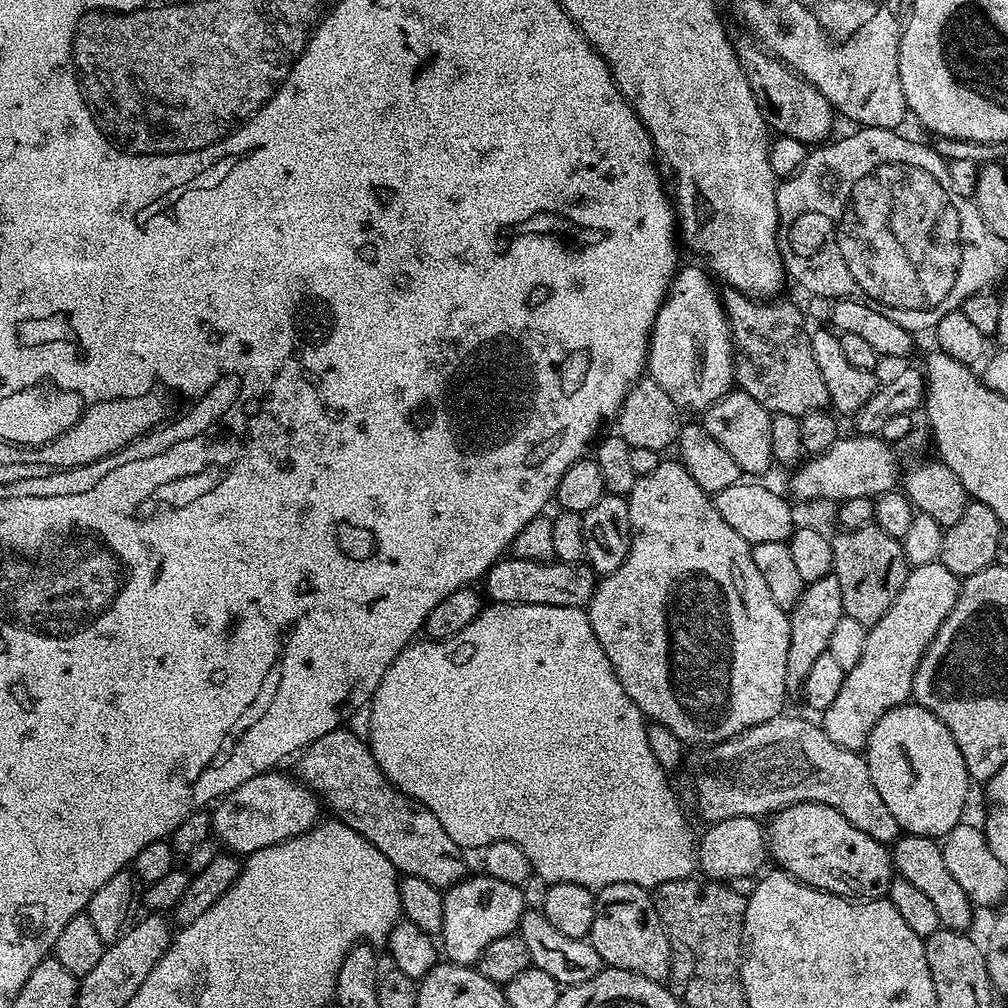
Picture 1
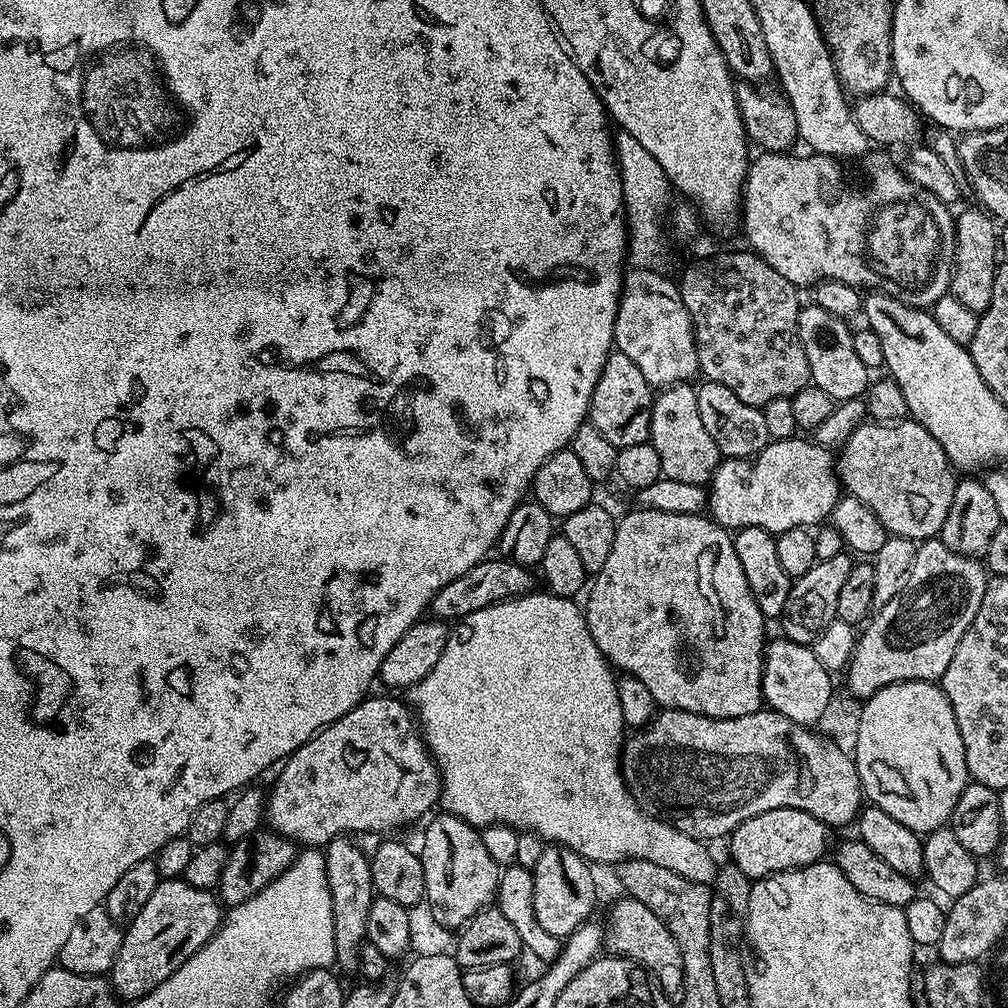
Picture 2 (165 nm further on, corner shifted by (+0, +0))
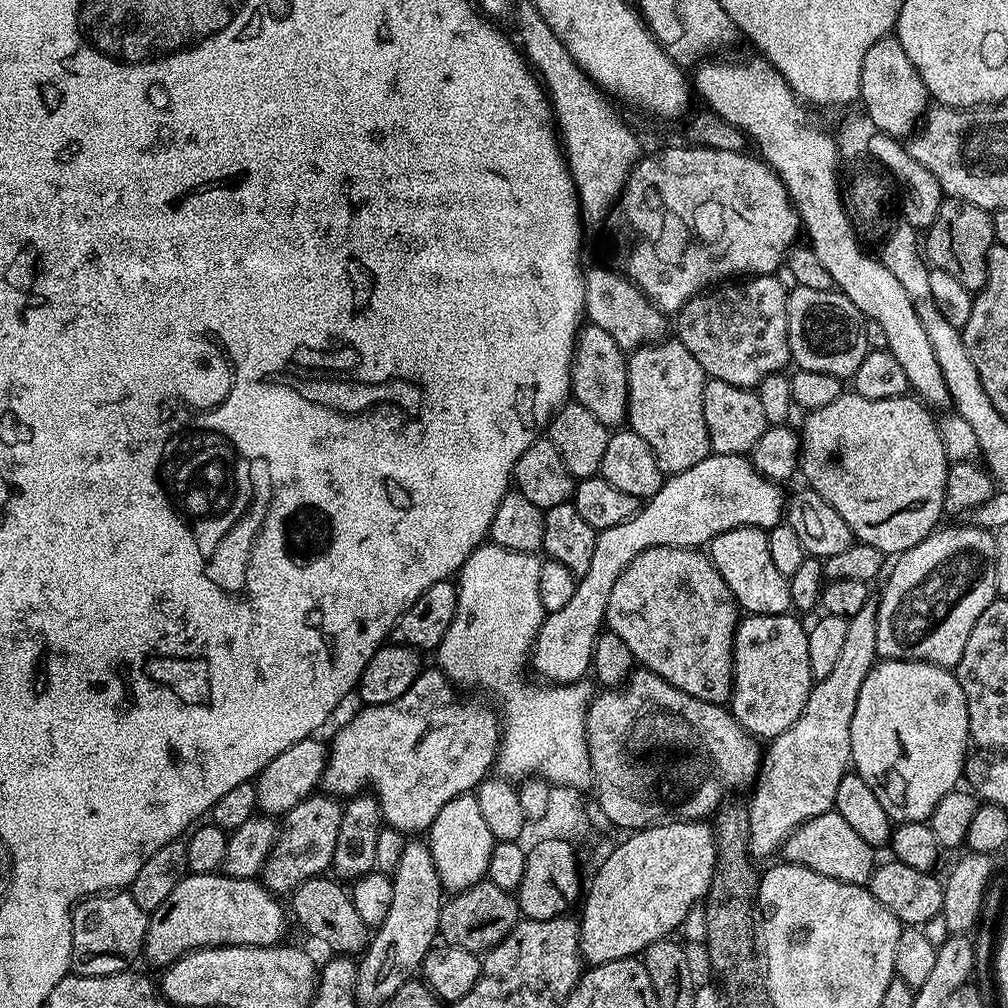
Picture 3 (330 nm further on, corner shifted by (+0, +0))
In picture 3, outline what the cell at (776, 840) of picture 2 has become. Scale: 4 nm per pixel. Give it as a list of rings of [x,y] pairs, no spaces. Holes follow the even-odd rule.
[[[835,810],[818,814],[794,829],[783,846],[782,856],[787,863],[801,864],[818,874],[826,874],[826,878],[834,878],[847,884],[867,885],[878,863],[877,849],[871,848],[846,823],[846,818],[842,818],[842,814]]]

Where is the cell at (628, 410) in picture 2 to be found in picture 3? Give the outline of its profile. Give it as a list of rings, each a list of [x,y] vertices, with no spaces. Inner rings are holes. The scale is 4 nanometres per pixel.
[[[588,322],[576,333],[576,350],[572,353],[572,387],[570,392],[575,403],[586,406],[586,410],[590,410],[590,414],[594,414],[594,418],[598,418],[598,422],[602,422],[610,430],[619,429],[627,421],[628,356],[625,349],[620,348],[618,342],[614,342],[614,338],[610,338],[610,334],[606,334],[606,330],[602,330],[602,326]]]

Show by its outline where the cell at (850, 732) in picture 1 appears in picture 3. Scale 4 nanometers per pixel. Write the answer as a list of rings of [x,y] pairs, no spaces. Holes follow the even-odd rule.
[[[941,527],[918,546],[899,553],[893,564],[891,561],[884,593],[876,604],[877,657],[925,660],[940,668],[955,669],[974,622],[997,599],[994,535],[984,528],[963,527]]]

